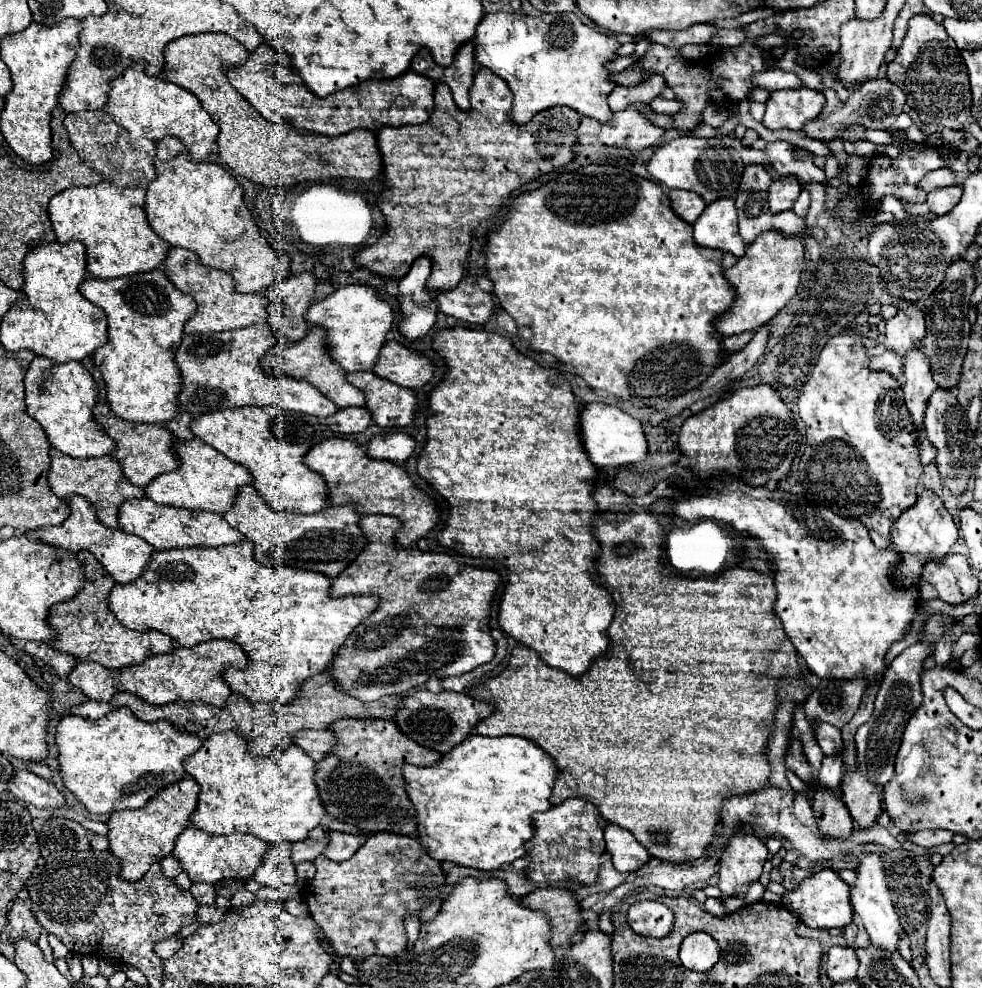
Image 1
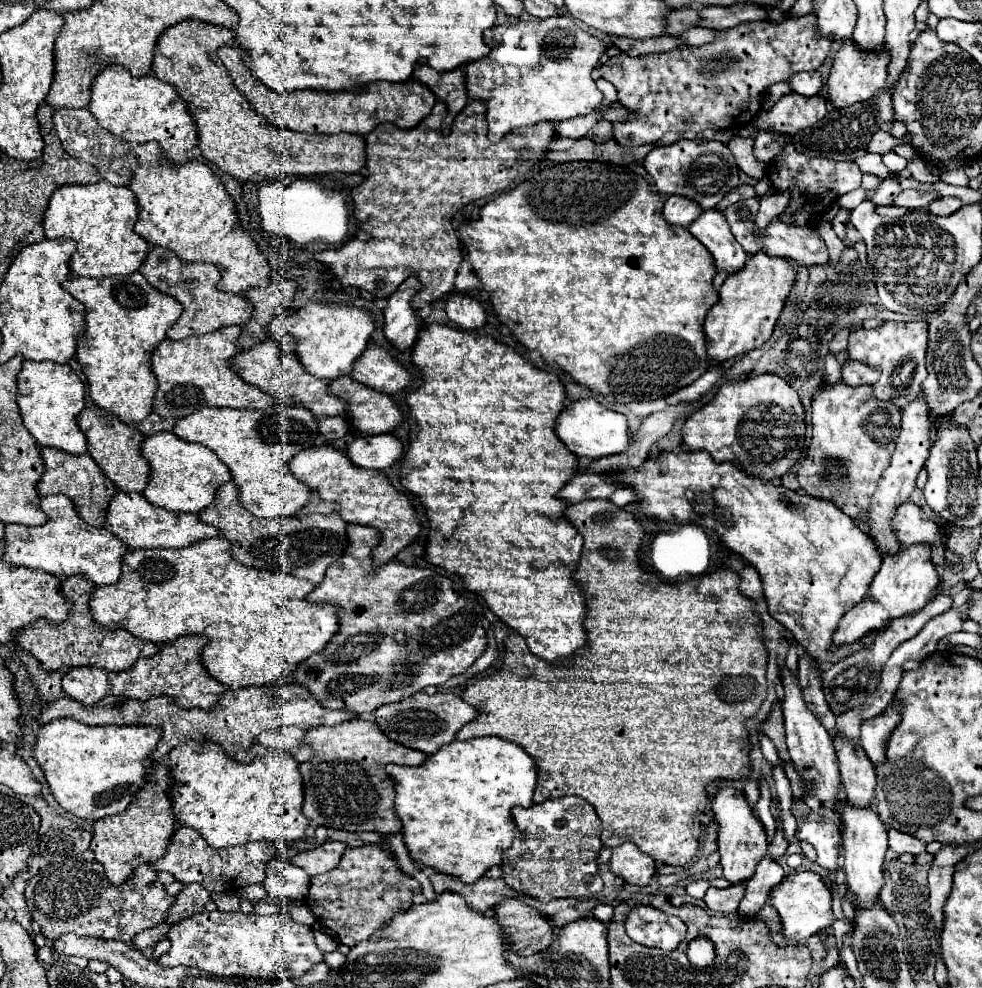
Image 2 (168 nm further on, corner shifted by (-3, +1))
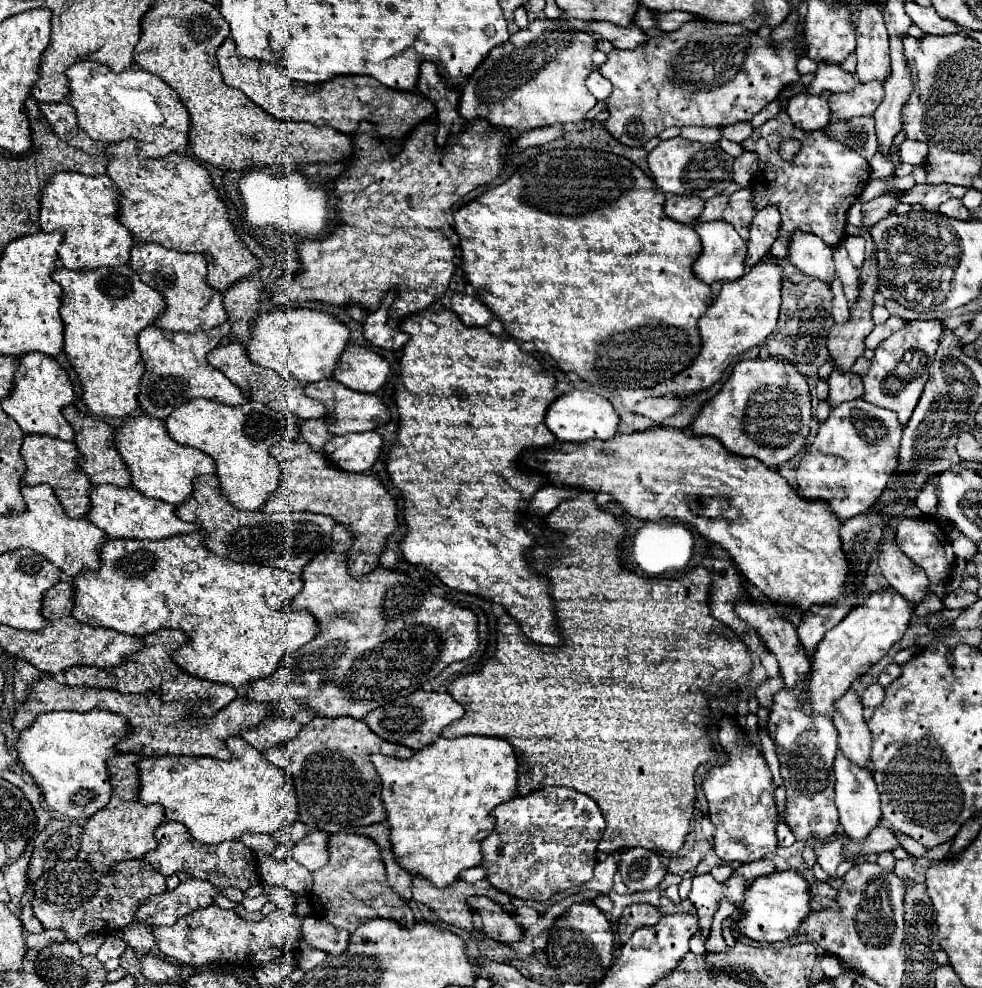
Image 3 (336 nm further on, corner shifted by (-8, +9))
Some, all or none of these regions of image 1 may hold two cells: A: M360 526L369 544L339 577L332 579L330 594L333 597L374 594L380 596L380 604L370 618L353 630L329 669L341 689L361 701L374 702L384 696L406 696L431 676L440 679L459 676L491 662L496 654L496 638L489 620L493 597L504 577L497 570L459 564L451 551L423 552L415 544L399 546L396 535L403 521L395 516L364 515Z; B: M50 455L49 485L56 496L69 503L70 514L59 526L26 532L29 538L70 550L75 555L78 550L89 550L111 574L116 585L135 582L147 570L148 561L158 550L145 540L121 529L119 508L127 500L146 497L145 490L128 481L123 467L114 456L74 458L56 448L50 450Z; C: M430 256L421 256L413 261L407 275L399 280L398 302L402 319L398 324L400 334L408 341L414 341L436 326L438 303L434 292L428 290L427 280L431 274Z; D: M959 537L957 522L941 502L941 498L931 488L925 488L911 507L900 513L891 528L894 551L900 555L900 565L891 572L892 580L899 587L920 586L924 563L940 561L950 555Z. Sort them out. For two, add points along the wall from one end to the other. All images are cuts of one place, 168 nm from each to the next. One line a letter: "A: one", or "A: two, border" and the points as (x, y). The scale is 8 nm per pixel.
A: one
B: two, border (65, 498), (76, 494), (86, 497), (103, 523), (109, 527), (120, 529)
C: one
D: one

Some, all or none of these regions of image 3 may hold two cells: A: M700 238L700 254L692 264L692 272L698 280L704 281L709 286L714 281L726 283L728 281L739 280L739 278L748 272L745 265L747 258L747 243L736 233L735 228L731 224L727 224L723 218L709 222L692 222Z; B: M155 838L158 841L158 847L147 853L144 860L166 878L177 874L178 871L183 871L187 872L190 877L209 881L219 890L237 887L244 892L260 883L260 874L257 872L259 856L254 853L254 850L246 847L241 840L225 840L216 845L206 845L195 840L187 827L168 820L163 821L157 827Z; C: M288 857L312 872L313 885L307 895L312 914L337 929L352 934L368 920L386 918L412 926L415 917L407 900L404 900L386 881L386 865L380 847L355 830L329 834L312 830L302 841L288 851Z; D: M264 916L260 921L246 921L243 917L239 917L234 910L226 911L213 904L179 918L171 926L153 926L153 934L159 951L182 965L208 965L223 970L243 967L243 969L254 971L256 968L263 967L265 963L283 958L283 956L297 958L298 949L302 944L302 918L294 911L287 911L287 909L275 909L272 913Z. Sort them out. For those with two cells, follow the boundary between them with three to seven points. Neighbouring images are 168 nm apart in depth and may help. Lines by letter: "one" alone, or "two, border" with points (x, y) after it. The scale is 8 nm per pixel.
A: one
B: one
C: two, border (330, 834), (327, 841), (327, 851), (329, 853), (327, 861), (322, 867), (312, 872)
D: one

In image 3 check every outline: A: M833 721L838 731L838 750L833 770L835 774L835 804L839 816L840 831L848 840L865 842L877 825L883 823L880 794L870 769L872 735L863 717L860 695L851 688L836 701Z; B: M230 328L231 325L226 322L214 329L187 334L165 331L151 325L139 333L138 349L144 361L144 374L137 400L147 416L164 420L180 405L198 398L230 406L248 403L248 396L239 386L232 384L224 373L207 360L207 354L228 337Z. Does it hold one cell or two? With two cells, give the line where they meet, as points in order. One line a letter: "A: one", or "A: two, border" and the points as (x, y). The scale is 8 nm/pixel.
A: two, border (839, 752), (855, 764), (869, 769)
B: one

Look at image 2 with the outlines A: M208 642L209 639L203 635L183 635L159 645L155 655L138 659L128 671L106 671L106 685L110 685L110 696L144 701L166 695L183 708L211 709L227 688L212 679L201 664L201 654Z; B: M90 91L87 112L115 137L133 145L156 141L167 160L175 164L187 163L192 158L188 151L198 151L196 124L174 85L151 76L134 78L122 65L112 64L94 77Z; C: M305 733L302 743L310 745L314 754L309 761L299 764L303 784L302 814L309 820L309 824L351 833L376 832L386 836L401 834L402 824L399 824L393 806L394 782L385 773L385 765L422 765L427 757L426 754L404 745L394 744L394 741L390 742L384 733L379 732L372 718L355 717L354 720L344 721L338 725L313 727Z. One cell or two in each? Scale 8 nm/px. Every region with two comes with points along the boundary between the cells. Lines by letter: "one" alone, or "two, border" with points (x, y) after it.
A: one
B: one
C: one

